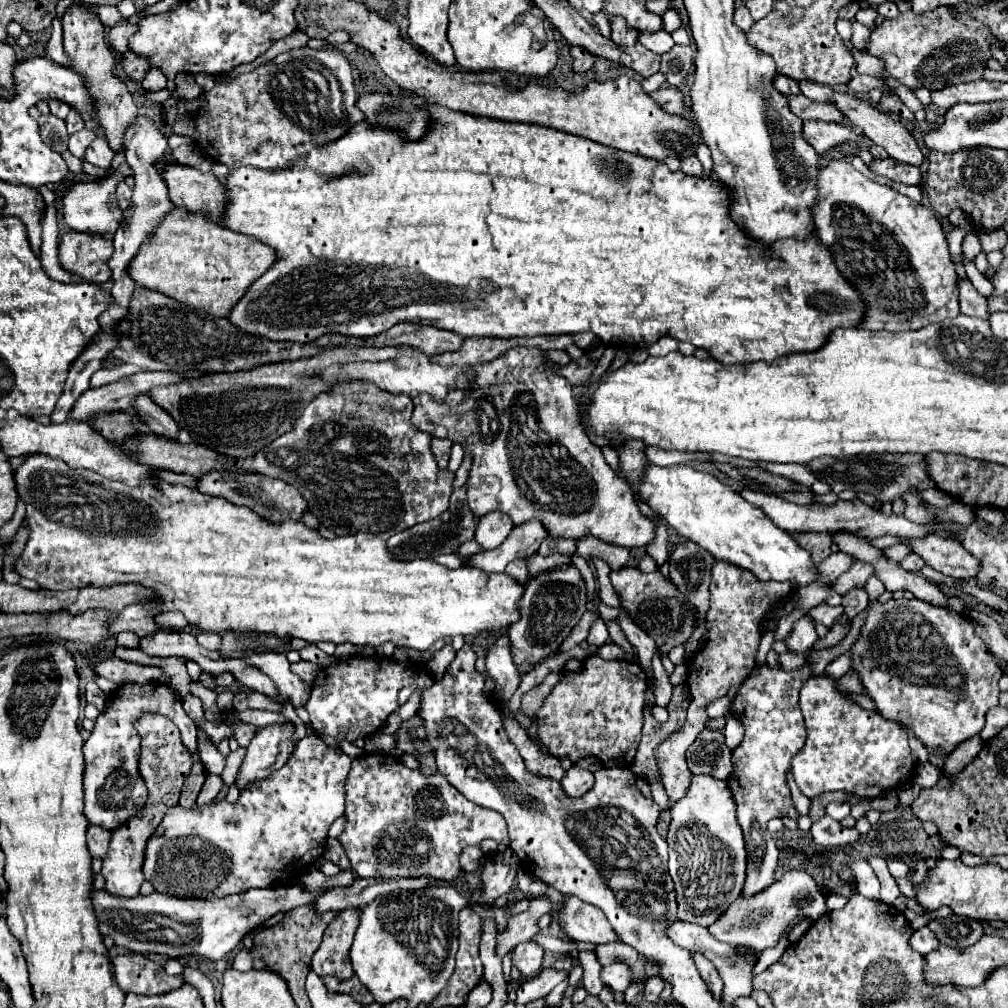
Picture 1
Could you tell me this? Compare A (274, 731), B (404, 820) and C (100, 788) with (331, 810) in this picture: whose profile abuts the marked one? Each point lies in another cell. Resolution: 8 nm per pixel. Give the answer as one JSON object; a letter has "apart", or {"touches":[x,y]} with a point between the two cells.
{"A":{"touches":[270,774]},"B":{"touches":[345,787]},"C":{"touches":[185,807]}}

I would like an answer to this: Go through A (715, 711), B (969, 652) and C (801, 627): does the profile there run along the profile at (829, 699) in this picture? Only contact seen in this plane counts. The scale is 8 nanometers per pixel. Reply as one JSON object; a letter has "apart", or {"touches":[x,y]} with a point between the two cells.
{"A":"apart","B":{"touches":[886,719]},"C":"apart"}

